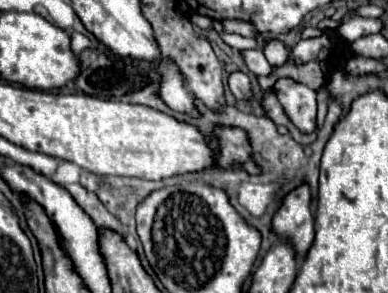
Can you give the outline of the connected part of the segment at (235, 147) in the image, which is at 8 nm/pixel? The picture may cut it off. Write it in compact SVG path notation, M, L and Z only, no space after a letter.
M216 129L220 137L220 167L232 167L234 163L242 163L248 173L258 173L260 169L250 159L248 137L242 129Z

